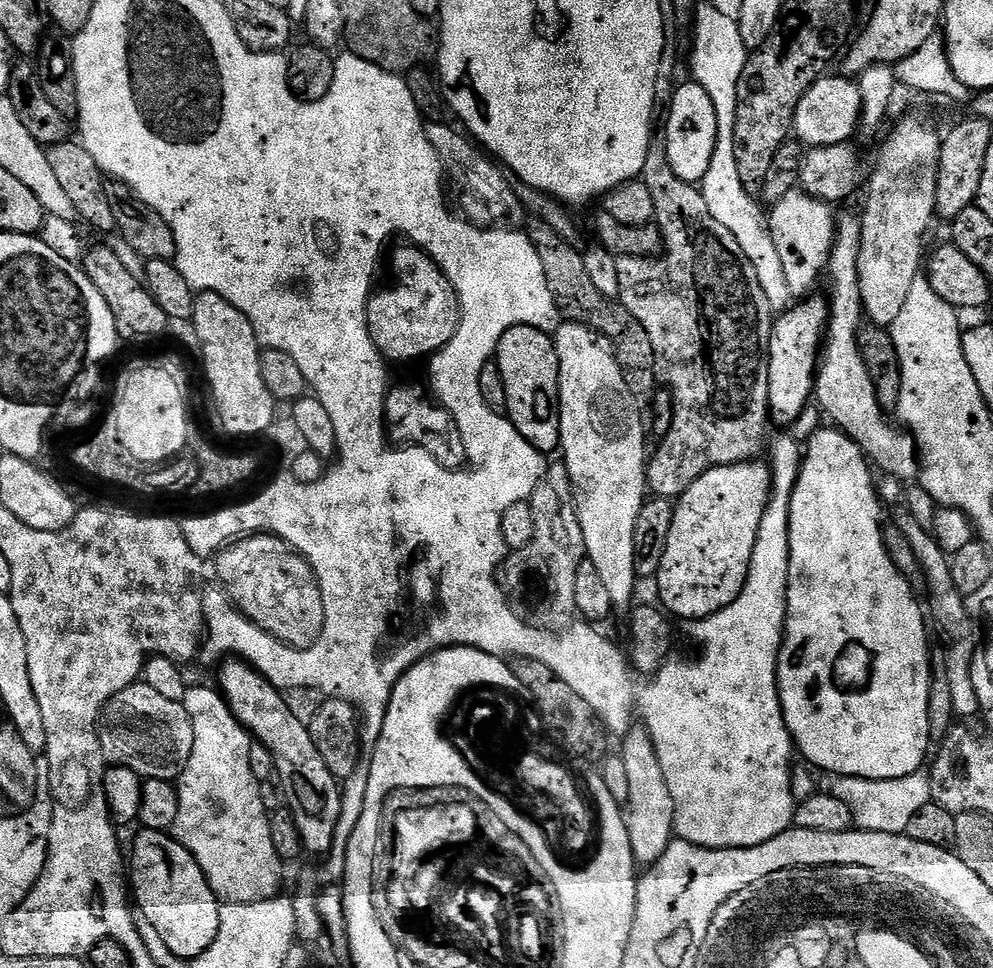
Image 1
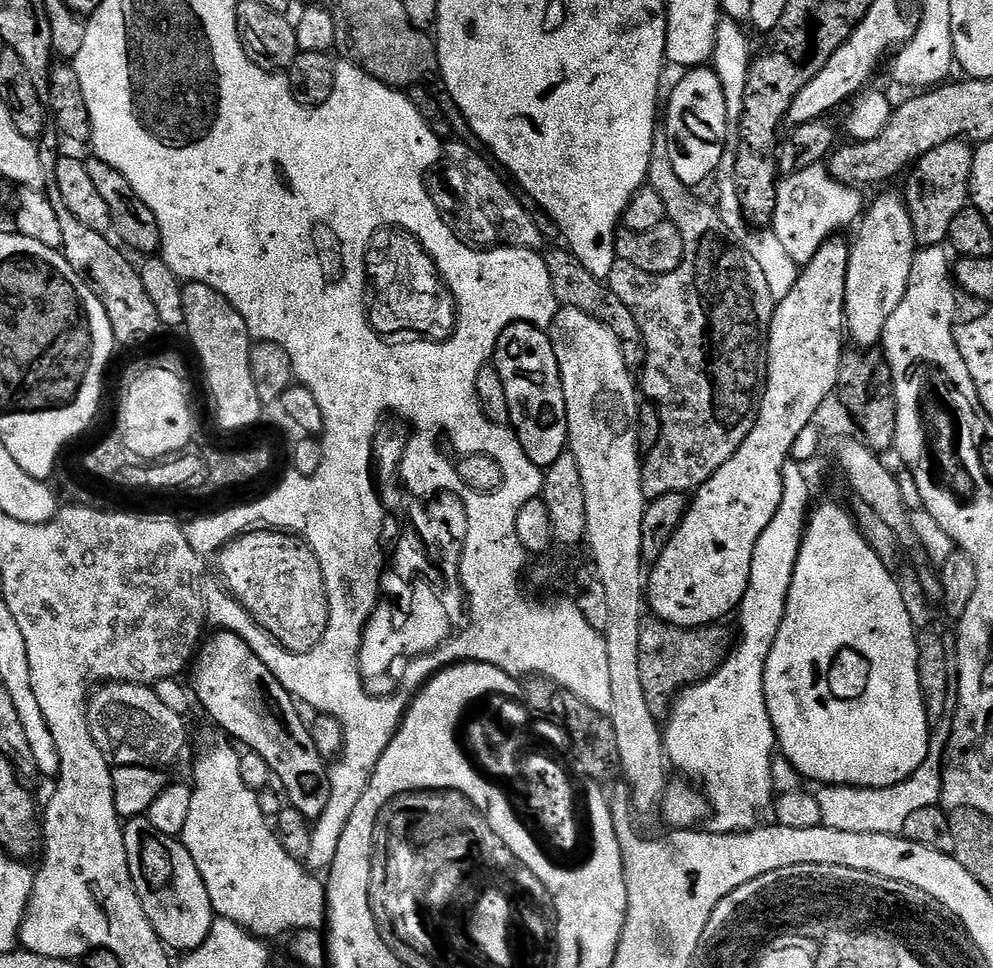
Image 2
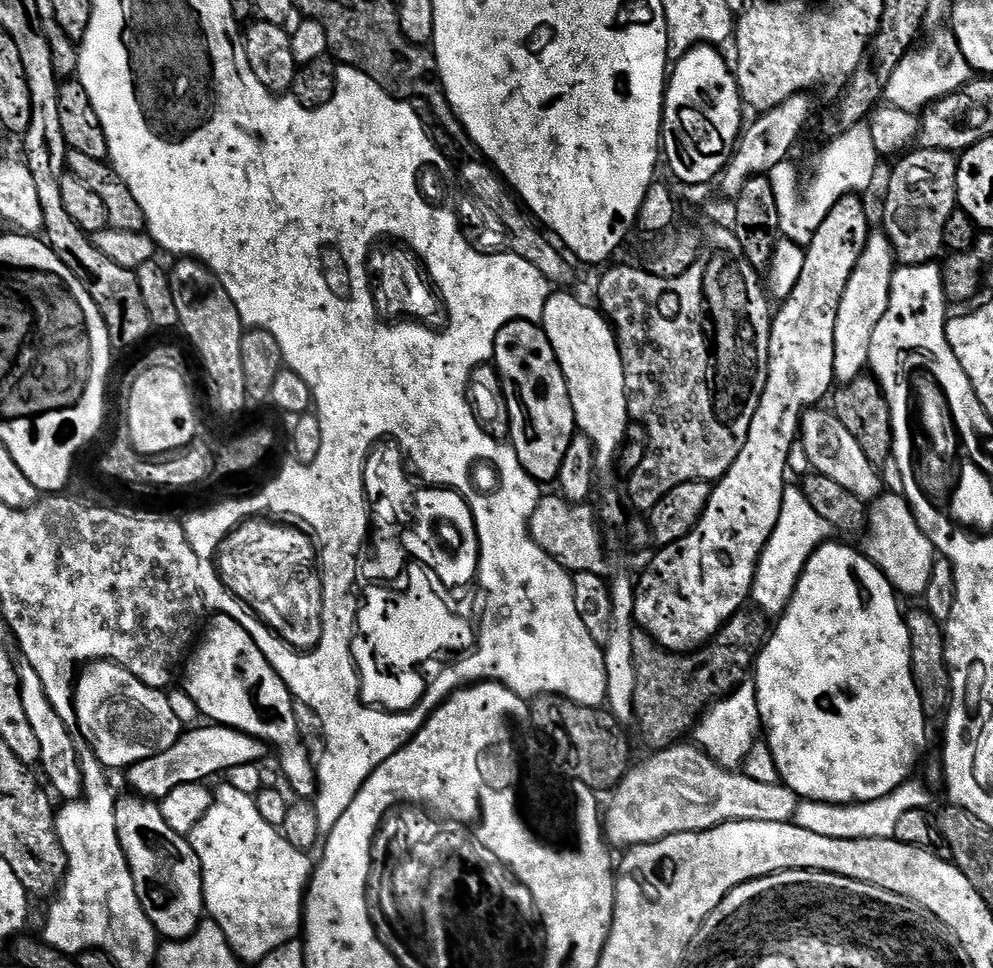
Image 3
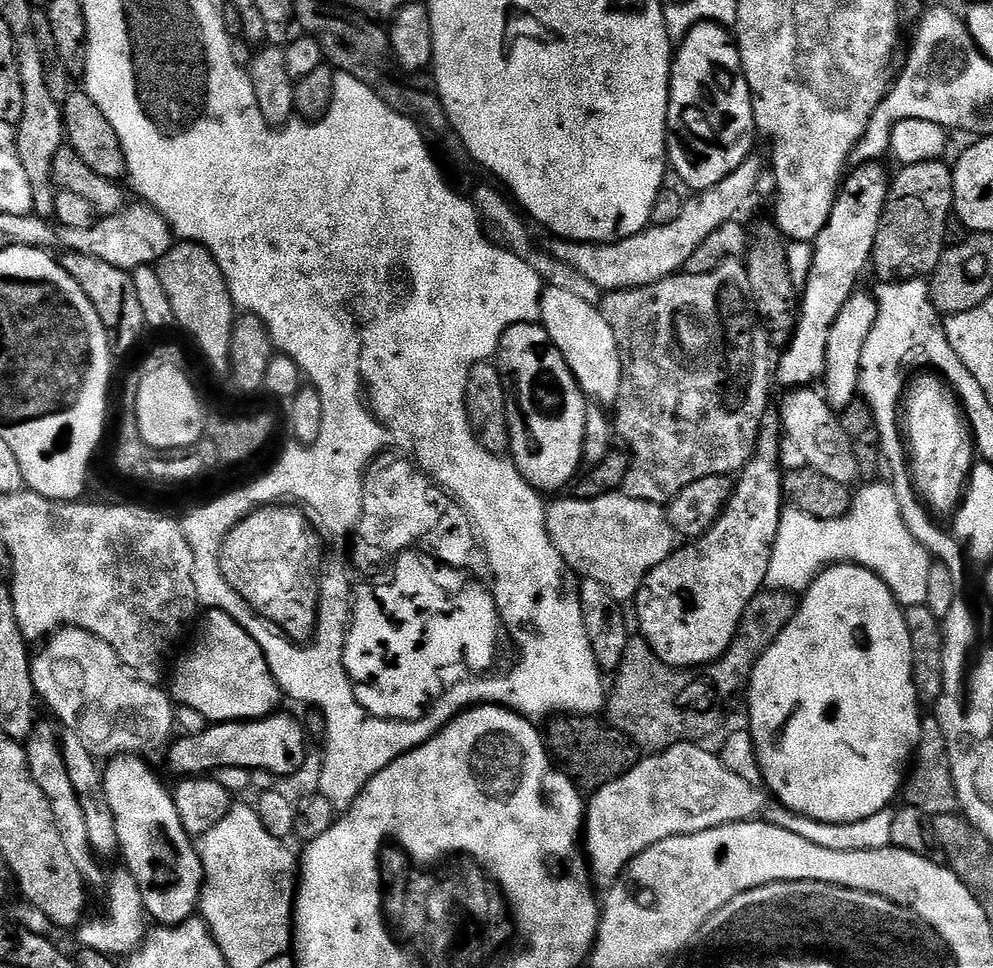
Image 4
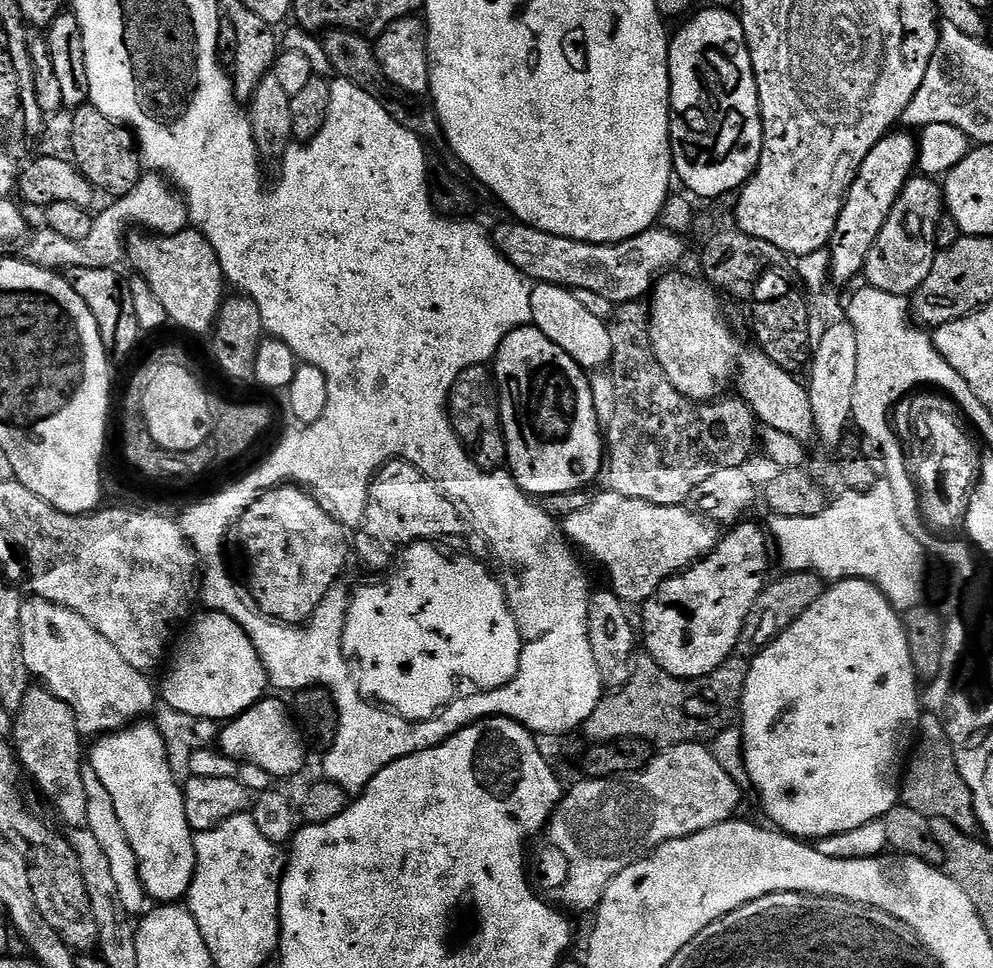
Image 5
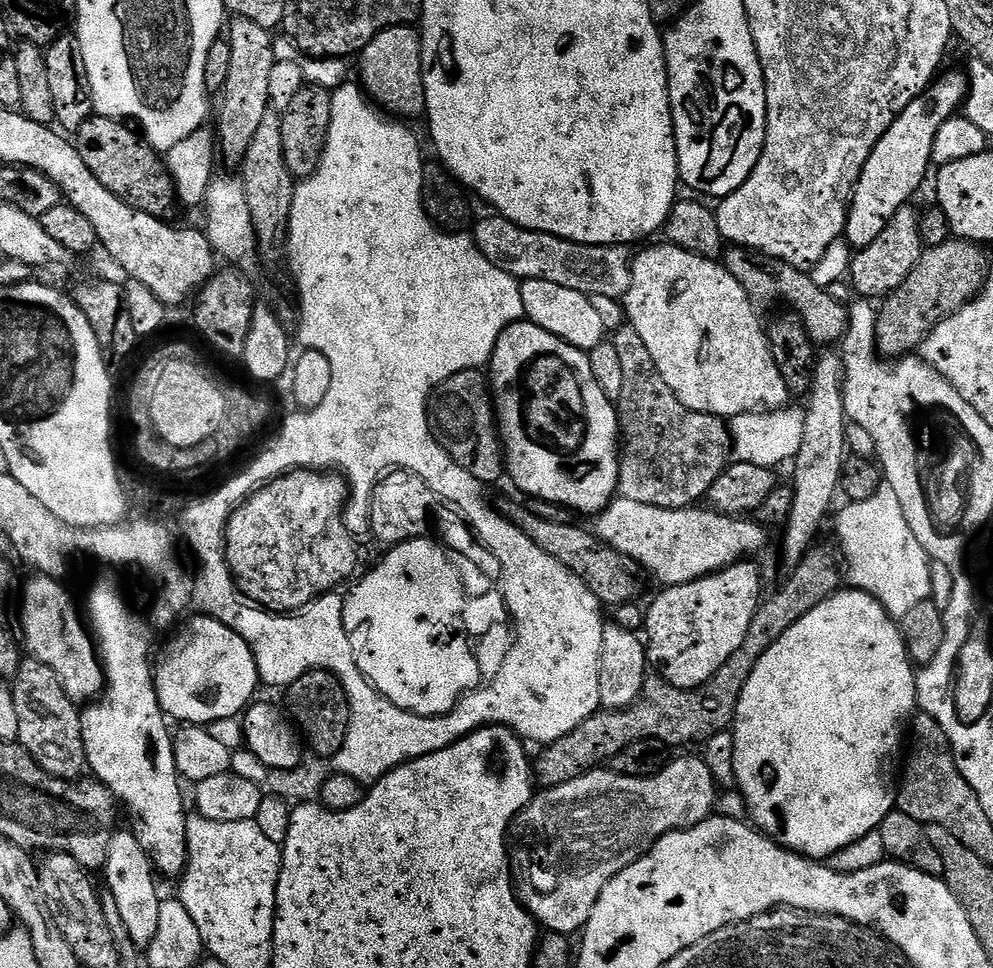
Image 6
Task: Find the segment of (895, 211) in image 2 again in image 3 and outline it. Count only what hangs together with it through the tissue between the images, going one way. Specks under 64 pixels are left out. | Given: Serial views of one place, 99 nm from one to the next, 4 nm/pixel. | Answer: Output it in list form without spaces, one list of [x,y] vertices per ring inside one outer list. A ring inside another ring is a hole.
[[[882,230],[873,231],[866,242],[866,250],[862,250],[862,258],[858,258],[858,266],[854,266],[854,274],[850,274],[850,282],[846,282],[846,294],[842,294],[842,302],[838,306],[838,322],[834,322],[834,374],[837,385],[854,382],[865,375],[870,358],[870,338],[874,338],[874,330],[878,330],[882,314],[886,314],[892,275],[897,267],[898,261],[887,234]]]

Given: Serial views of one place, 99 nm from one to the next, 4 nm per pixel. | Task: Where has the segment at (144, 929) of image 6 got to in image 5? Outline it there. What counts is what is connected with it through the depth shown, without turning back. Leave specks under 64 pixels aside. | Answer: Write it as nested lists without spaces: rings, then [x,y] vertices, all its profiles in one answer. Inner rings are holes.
[[[90,766],[83,768],[82,782],[86,790],[88,828],[94,834],[94,838],[98,838],[98,846],[102,846],[102,851],[110,862],[110,871],[115,884],[118,885],[118,899],[121,900],[122,906],[128,911],[129,917],[139,917],[149,907],[150,897],[142,886],[140,863],[134,854],[134,846],[130,846],[126,830],[122,830],[122,822],[118,822],[118,812],[114,810],[114,798],[110,798],[106,786],[102,786],[102,778],[98,778],[98,774]]]

